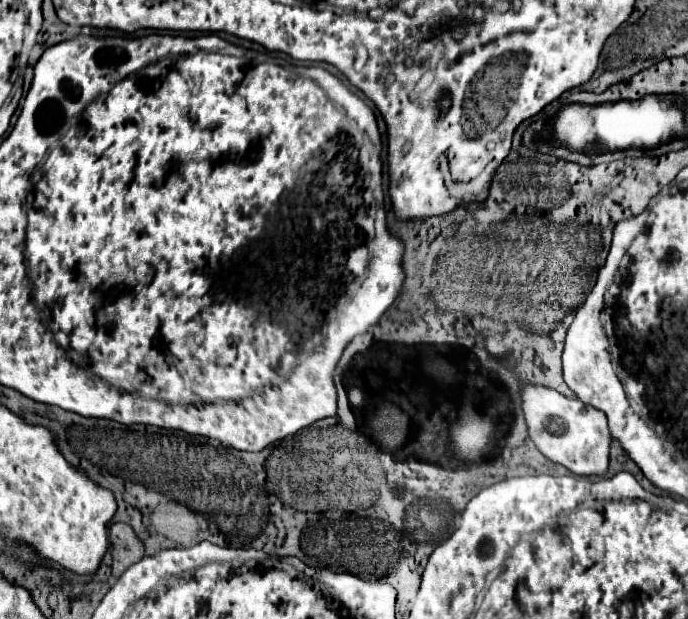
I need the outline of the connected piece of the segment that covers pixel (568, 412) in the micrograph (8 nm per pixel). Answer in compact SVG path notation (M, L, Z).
M523 384L519 396L529 438L545 458L569 468L579 476L595 476L607 472L611 436L607 430L607 418L601 410L539 384Z

